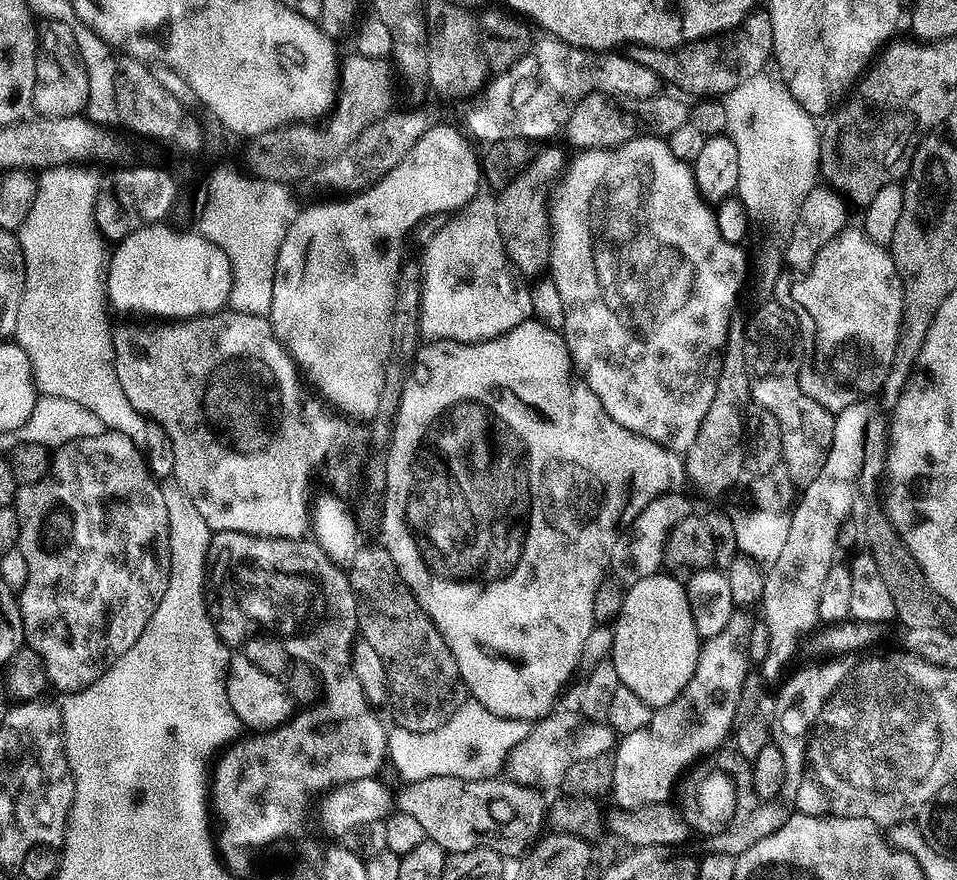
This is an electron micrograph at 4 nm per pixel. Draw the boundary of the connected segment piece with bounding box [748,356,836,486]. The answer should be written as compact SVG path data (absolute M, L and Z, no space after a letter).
M752 356L752 361L748 364L748 373L750 376L756 376L756 385L752 387L752 400L759 407L770 410L770 414L774 414L782 426L782 463L788 467L792 480L798 486L807 486L814 482L814 478L818 478L822 466L826 466L826 454L830 454L830 442L834 442L835 415L818 406L818 402L807 396L802 388L796 388L796 356Z

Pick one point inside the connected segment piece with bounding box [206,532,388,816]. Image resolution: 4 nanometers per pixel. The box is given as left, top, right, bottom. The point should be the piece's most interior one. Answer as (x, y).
(290, 589)

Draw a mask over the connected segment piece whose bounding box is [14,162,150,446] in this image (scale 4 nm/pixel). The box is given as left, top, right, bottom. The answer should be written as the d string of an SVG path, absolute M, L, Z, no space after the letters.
M80 162L46 168L39 173L36 197L25 221L18 229L20 249L24 255L26 282L22 302L18 306L18 322L14 333L15 343L28 352L36 387L43 395L66 398L78 402L101 421L109 432L126 434L135 444L144 445L150 427L147 416L130 406L118 382L114 335L108 325L110 305L108 298L108 261L105 241L96 229L94 206L100 189L101 173L83 168Z

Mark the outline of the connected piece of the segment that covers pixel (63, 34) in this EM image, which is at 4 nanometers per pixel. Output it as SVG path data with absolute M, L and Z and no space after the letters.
M44 20L38 28L40 49L36 55L36 81L32 103L41 117L78 116L87 109L90 82L74 30L66 22Z

